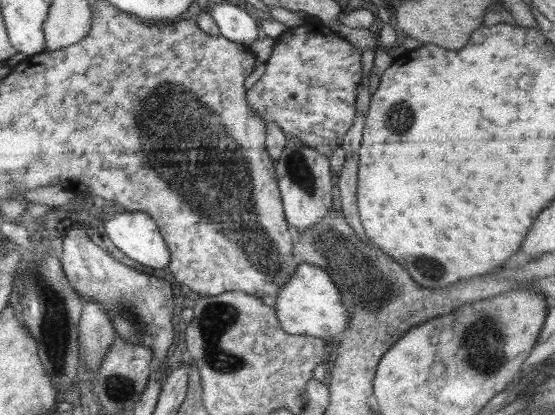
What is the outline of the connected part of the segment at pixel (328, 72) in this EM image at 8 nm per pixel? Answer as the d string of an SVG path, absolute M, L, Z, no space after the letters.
M316 20L304 25L289 27L281 36L274 39L271 56L267 59L265 73L247 89L247 105L267 122L277 122L286 139L299 139L305 146L326 154L329 158L341 147L345 134L355 121L358 86L362 81L361 54L355 45L339 36L331 27Z

